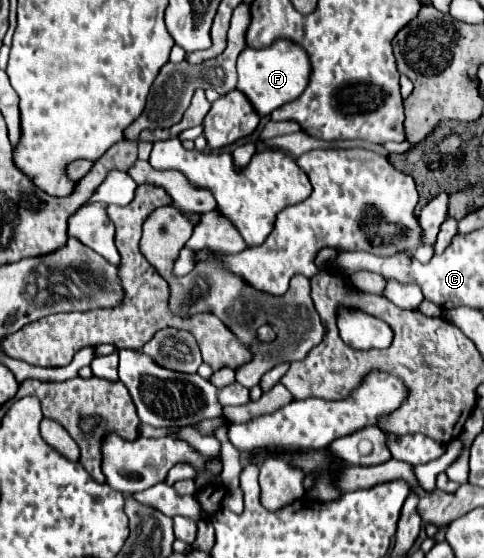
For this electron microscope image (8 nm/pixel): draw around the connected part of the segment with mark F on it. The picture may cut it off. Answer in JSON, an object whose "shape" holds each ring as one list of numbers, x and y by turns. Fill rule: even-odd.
{"shape":[[277,39,273,41,273,45,263,49,245,47,237,59,237,73,239,73,237,89,249,97,255,111,263,117,275,111,277,107,297,99,305,91,311,77,311,61,301,45,289,39]]}

